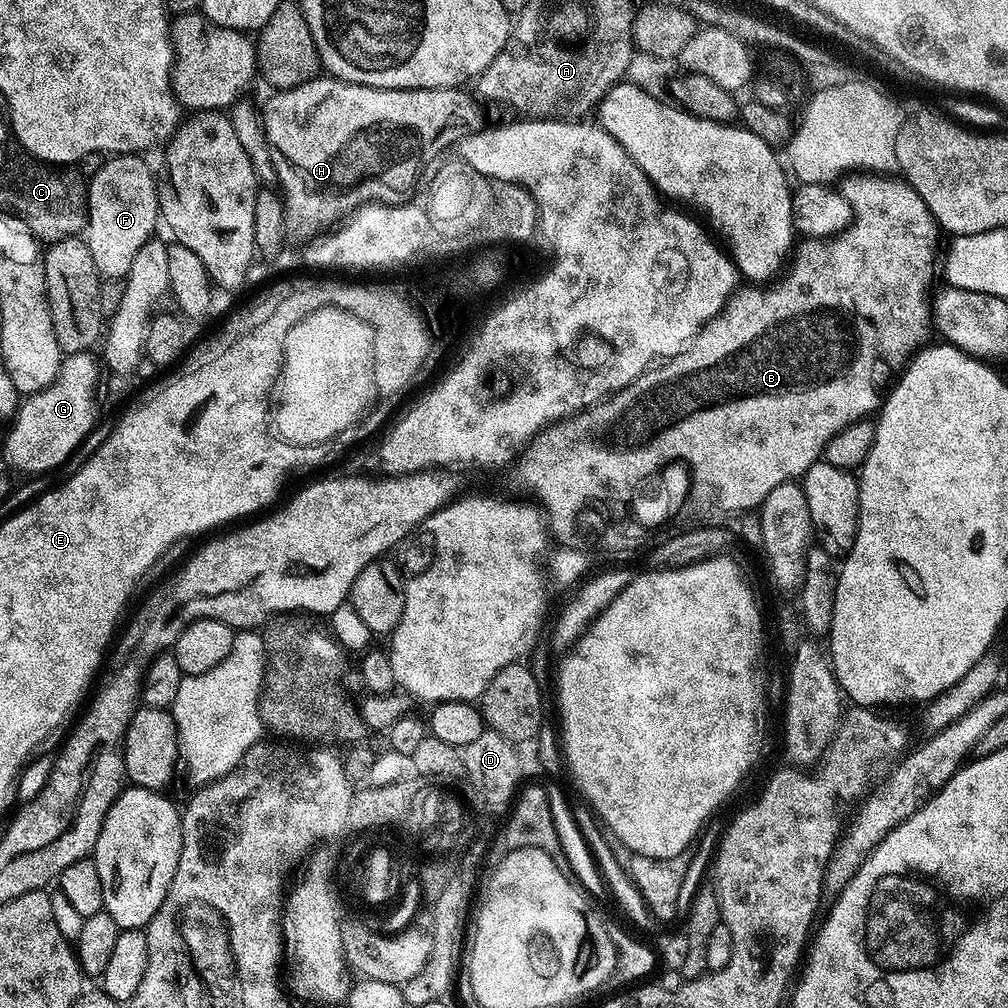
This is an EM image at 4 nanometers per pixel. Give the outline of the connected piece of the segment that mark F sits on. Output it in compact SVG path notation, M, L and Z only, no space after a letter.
M116 154L105 159L100 168L87 181L88 185L88 226L86 243L94 258L94 266L102 270L105 277L125 275L134 262L134 254L142 250L144 243L153 235L158 224L158 180L152 177L148 164L136 154Z

